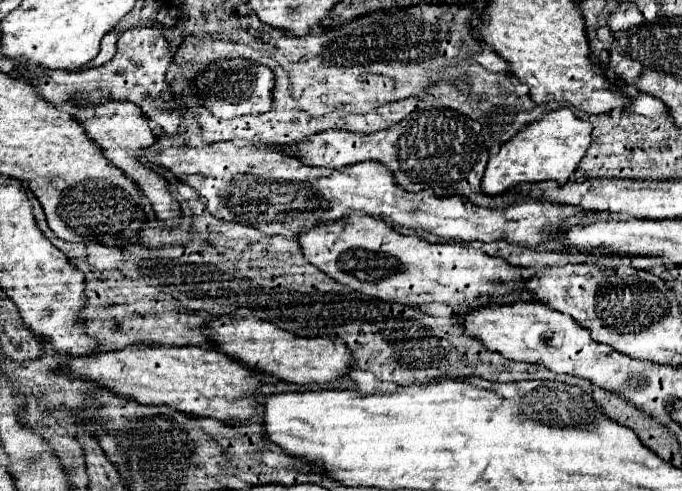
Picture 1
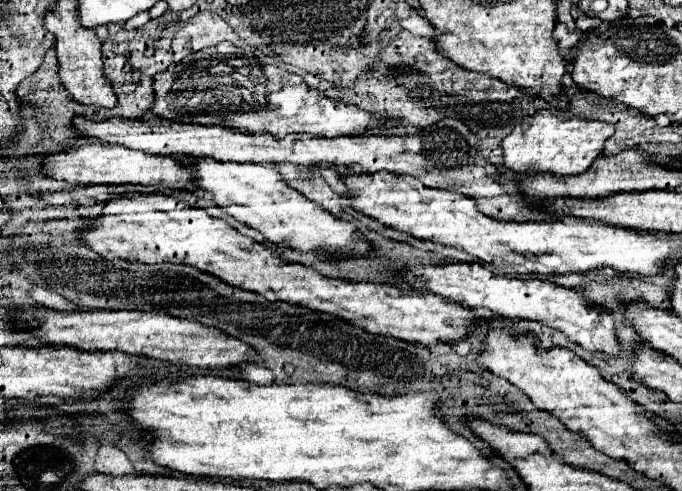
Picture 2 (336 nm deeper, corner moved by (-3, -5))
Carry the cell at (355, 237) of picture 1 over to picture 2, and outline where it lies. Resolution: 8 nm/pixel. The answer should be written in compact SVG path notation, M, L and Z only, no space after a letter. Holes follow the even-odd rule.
M182 157L178 163L196 171L194 189L212 193L214 205L228 209L228 213L242 225L258 229L270 243L278 247L290 247L296 251L324 249L328 253L366 255L370 245L354 235L354 225L332 217L322 211L314 201L302 195L290 195L290 187L282 177L262 163L222 163L212 157Z

